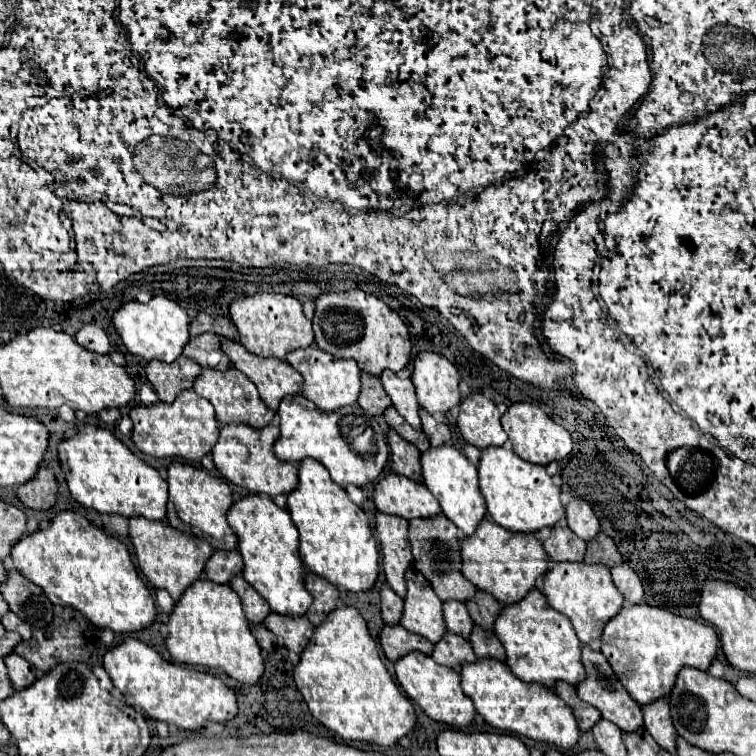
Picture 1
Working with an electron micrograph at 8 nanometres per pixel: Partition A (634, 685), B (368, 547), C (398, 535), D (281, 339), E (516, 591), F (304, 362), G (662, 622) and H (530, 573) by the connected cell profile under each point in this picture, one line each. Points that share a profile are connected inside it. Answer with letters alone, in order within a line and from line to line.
A G
B
C
D
E H
F

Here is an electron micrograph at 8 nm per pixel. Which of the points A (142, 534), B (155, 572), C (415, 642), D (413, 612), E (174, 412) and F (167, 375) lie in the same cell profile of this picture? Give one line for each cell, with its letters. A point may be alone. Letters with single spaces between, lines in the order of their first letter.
A B
C
D
E
F

